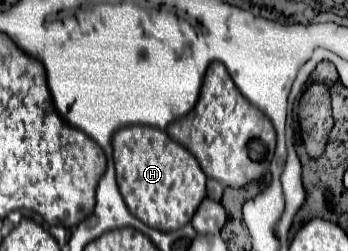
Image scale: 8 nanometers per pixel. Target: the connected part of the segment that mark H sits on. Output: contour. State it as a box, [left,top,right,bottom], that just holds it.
[113,125,207,231]

